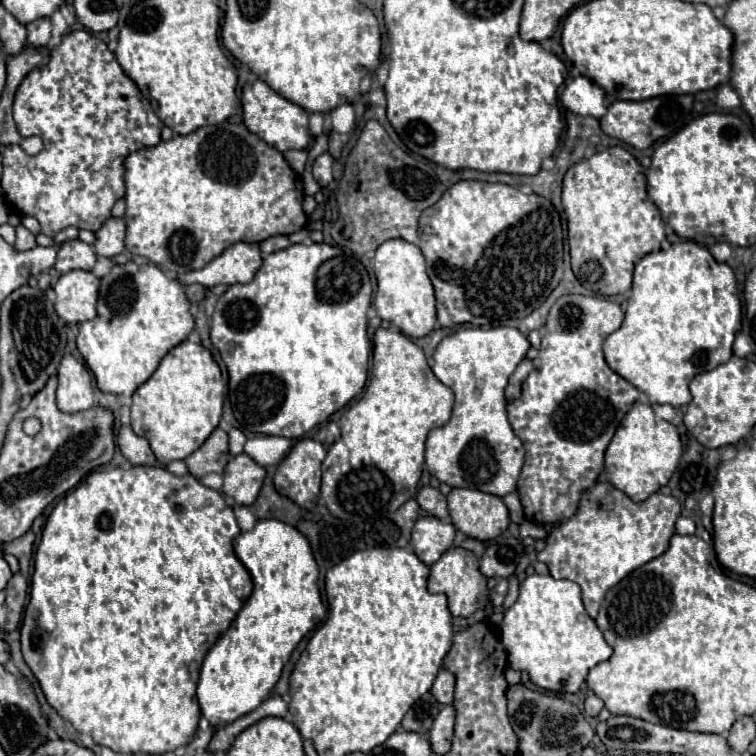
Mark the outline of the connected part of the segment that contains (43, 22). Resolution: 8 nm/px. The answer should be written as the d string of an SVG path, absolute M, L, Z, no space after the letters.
M37 18L27 24L27 44L29 46L47 46L51 36L49 18Z

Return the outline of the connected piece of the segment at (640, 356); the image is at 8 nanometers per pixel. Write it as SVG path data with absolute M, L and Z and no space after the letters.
M693 240L671 244L667 250L643 256L635 266L625 320L621 328L603 344L603 354L609 368L631 382L637 390L645 392L651 404L689 404L689 382L697 374L713 370L731 358L731 346L742 320L742 300L738 291L733 270L727 264L717 262L705 246Z

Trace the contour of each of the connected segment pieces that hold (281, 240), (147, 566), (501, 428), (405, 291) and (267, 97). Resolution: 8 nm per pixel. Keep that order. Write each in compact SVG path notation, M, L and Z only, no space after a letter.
M271 236L267 240L263 240L259 246L261 246L261 252L263 254L271 254L271 252L277 252L277 250L283 250L287 248L291 242L287 236Z
M133 466L129 470L95 470L83 478L75 490L67 492L53 508L47 524L43 528L41 544L35 554L35 572L31 580L31 600L25 608L25 618L21 624L21 650L31 672L35 674L47 702L73 724L81 734L89 734L99 746L107 746L121 754L165 754L179 746L185 746L201 718L199 704L195 698L195 688L201 672L201 664L209 648L227 632L235 620L241 604L249 598L253 590L251 576L243 562L235 556L233 540L241 534L233 508L225 502L223 494L207 488L195 476L175 476L161 466Z
M503 325L489 330L461 328L441 340L434 352L431 370L453 390L455 404L451 420L427 436L425 464L439 482L501 498L515 490L525 450L507 420L503 390L527 350L529 340L517 328Z
M387 240L383 242L373 258L373 270L377 278L375 310L381 320L389 320L399 328L401 334L411 338L427 336L437 326L435 316L435 294L433 284L425 272L425 258L421 250L405 240Z
M253 80L247 82L241 90L241 104L243 104L243 122L245 126L263 138L269 146L275 146L279 152L287 152L293 148L307 148L309 144L309 116L307 112L289 102L287 98L279 96L269 84L263 80Z

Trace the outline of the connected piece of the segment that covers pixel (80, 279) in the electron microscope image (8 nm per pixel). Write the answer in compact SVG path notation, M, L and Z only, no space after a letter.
M71 270L55 284L57 304L55 310L67 324L81 324L95 318L99 296L99 278L93 272Z

